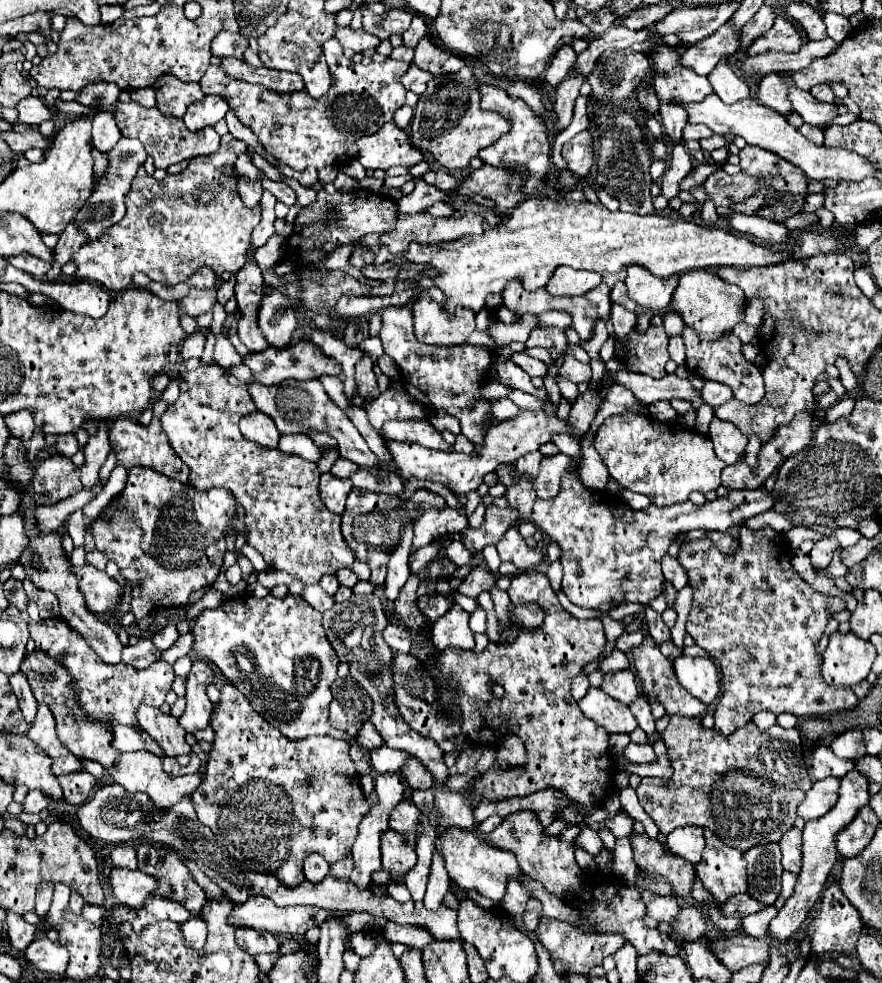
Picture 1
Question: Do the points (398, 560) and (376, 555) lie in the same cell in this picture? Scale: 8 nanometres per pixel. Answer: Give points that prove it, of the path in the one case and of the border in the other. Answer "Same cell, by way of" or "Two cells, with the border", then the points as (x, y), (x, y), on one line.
Two cells, with the border (380, 589), (382, 585), (384, 585), (389, 556), (392, 554), (392, 549), (394, 548), (394, 546)

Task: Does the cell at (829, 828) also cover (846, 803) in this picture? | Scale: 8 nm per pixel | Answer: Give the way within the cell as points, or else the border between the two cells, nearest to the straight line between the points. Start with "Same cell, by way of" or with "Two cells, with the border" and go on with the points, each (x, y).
Same cell, by way of (840, 816)

